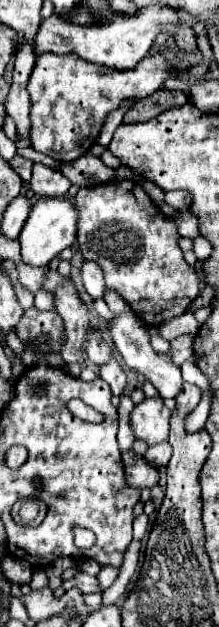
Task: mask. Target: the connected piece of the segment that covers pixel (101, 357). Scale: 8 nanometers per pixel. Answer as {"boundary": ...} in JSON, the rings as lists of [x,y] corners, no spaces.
{"boundary":[[[96,329],[88,331],[86,343],[84,343],[84,351],[90,357],[90,361],[94,361],[96,365],[102,365],[102,363],[106,363],[112,357],[110,345],[102,339],[100,331],[96,331]]]}

